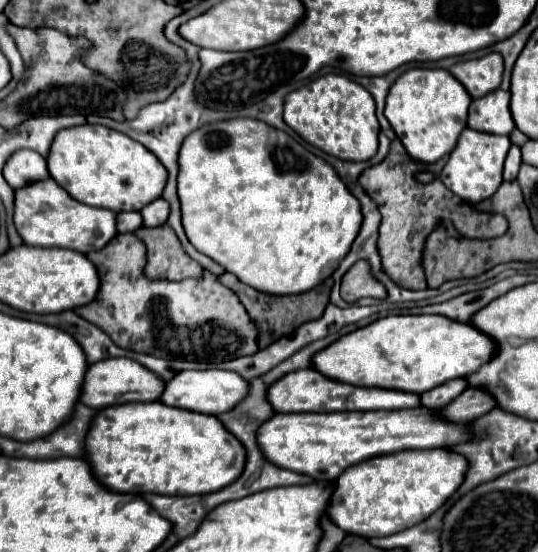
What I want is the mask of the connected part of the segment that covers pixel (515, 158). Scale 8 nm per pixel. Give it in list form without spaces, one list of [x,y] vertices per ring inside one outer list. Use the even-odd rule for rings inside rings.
[[[511,145],[507,159],[505,159],[505,169],[503,169],[503,179],[505,181],[513,181],[517,171],[521,167],[521,149],[517,145]]]

